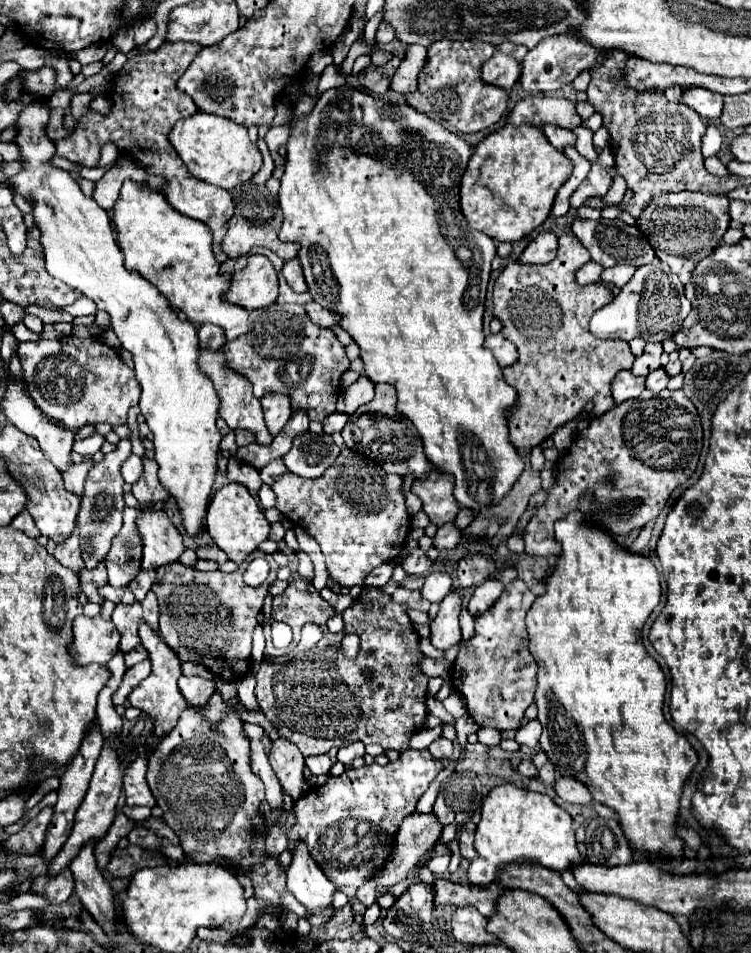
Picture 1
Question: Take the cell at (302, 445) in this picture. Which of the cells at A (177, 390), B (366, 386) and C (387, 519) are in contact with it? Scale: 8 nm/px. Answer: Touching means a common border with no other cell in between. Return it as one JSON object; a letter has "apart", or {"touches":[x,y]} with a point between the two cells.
{"A":"apart","B":"apart","C":{"touches":[318,475]}}

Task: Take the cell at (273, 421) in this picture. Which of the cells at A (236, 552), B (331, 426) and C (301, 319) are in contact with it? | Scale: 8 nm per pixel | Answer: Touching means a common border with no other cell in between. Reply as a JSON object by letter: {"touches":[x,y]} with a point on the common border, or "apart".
{"A":"apart","B":"apart","C":{"touches":[285,393]}}

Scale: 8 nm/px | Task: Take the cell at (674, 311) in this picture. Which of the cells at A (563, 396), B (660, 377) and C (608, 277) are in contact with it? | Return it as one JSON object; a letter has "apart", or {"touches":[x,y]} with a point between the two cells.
{"A":{"touches":[597,336]},"B":"apart","C":{"touches":[630,279]}}

